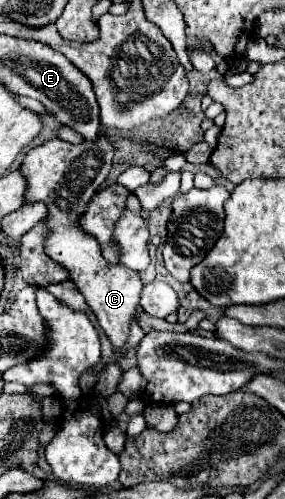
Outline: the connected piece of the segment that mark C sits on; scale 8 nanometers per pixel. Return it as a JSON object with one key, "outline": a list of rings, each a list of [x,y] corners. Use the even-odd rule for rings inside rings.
{"outline":[[[100,135],[96,141],[82,141],[80,145],[62,139],[50,139],[30,149],[20,169],[28,177],[26,201],[44,201],[48,205],[46,219],[52,235],[46,241],[46,253],[70,271],[70,279],[86,297],[86,303],[96,315],[98,325],[108,335],[112,347],[120,351],[128,343],[130,325],[136,309],[140,307],[140,293],[144,283],[140,275],[132,269],[106,263],[100,253],[98,241],[76,227],[96,187],[100,187],[108,177],[112,169],[112,155],[114,145],[108,141],[106,135]]]}

